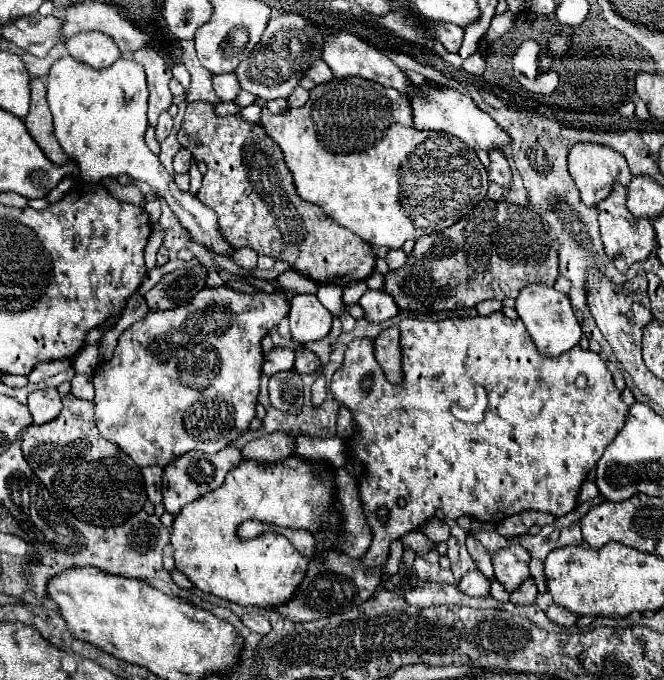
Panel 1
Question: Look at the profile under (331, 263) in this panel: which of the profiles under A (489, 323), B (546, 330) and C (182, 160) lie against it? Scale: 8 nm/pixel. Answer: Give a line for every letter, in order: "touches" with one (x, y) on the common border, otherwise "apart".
A: apart
B: apart
C: touches (188, 151)

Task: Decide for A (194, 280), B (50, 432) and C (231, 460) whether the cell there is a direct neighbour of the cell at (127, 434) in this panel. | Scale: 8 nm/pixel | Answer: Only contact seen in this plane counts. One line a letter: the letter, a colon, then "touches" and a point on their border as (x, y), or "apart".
A: touches (181, 305)
B: touches (110, 440)
C: touches (197, 450)

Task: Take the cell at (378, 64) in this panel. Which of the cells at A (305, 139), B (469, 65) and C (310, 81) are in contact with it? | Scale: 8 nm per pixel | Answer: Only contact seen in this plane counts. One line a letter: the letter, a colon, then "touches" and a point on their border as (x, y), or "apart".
A: touches (375, 82)
B: apart
C: touches (328, 66)

